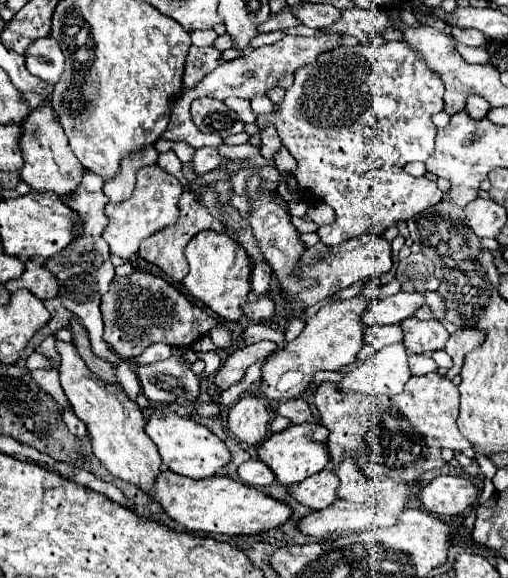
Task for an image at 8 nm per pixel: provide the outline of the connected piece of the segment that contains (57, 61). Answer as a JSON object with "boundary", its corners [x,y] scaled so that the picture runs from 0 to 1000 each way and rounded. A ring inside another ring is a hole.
{"boundary":[[[81,66],[57,80],[57,90],[49,93],[49,111],[65,131],[96,145],[112,145],[128,121],[128,97],[120,83],[112,83],[112,73]]]}

